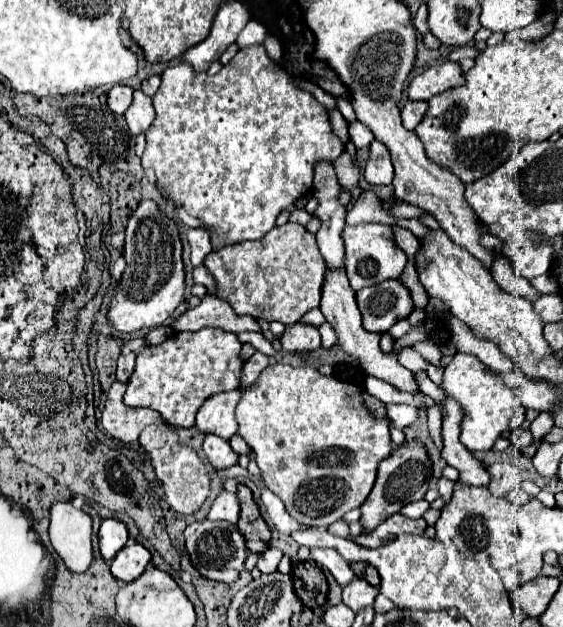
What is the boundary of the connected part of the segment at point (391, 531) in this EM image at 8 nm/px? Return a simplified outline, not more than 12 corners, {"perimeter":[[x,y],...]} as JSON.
{"perimeter":[[398,513],[372,533],[354,537],[364,547],[380,547],[400,535],[422,535],[424,519]]}

